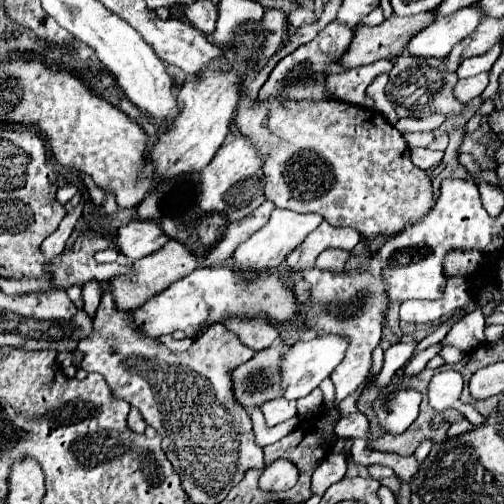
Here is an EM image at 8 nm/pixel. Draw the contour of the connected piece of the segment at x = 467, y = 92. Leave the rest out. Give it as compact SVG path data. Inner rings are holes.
M481 72L477 76L459 80L457 86L455 86L455 94L461 102L469 102L469 100L481 96L481 92L485 90L487 84L489 84L489 72Z

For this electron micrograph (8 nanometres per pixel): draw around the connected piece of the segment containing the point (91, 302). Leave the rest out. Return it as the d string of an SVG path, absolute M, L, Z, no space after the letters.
M95 280L86 283L82 288L83 310L92 318L95 317L101 294L101 282Z

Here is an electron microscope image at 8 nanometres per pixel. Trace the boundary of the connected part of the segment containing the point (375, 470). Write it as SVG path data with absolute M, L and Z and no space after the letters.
M381 464L367 466L367 470L369 470L369 474L371 474L373 478L377 478L377 480L381 480L381 478L397 478L397 476L393 474L393 470L389 470L387 466L381 466Z

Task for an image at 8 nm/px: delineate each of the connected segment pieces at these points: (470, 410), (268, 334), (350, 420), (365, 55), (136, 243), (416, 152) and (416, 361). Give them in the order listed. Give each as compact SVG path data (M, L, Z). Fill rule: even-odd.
M461 403L458 410L460 410L463 415L466 416L466 419L469 420L474 427L481 426L486 420L486 418L477 412L477 410L470 404Z
M223 322L223 324L229 330L233 330L241 338L241 342L245 342L245 346L249 346L255 352L271 346L279 336L277 328L269 322Z
M353 414L353 416L341 418L335 426L335 434L339 438L363 438L367 442L373 440L373 436L369 434L369 420L363 414Z
M425 12L425 14L415 14L415 16L397 16L393 14L391 18L383 20L379 26L361 26L361 30L355 32L353 42L349 46L349 50L345 52L345 58L341 60L341 66L345 68L357 68L357 66L365 66L365 64L373 64L381 58L391 58L391 56L401 56L401 52L405 50L405 46L409 44L409 40L419 34L425 26L429 26L431 22L435 22L437 14L433 12Z
M131 220L117 230L117 248L133 262L157 252L171 238L155 220Z
M413 148L413 150L411 150L413 164L417 164L417 166L423 168L423 170L429 170L429 168L433 168L435 164L443 162L443 156L445 156L445 152L441 152L441 150L431 150L431 148Z
M435 344L435 346L429 346L427 350L423 350L421 354L417 354L413 360L411 360L411 364L407 366L407 370L405 370L405 374L411 378L413 374L417 376L425 366L427 366L427 362L433 358L433 356L437 356L437 352L441 350L441 346L439 344Z

